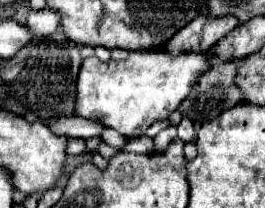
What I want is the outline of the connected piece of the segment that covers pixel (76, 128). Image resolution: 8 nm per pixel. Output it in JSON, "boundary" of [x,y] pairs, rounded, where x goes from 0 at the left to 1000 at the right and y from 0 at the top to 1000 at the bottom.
{"boundary":[[[294,553],[272,563],[219,563],[219,572],[189,572],[181,611],[211,639],[211,649],[249,649],[249,659],[294,659],[294,668],[340,668],[340,659],[370,659],[385,639],[385,601],[355,591],[347,572],[309,572]]]}

